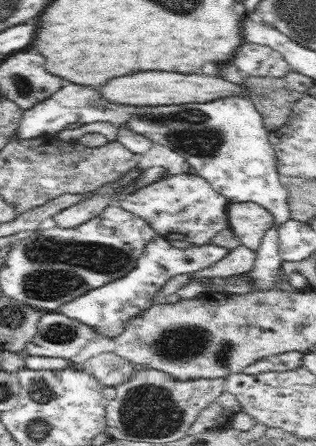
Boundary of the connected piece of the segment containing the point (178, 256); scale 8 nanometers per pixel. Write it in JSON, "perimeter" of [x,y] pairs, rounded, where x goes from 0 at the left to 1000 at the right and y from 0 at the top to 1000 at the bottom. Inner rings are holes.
{"perimeter":[[[494,531],[456,554],[453,570],[434,581],[430,594],[380,626],[266,655],[266,661],[193,684],[180,700],[263,724],[266,731],[288,733],[304,749],[326,751],[329,758],[358,760],[392,742],[411,715],[478,691],[481,670],[494,668],[506,648],[516,648],[544,621],[658,603],[696,581],[709,581],[722,567],[728,567],[722,556],[665,545],[570,558],[541,552],[528,531]]]}

